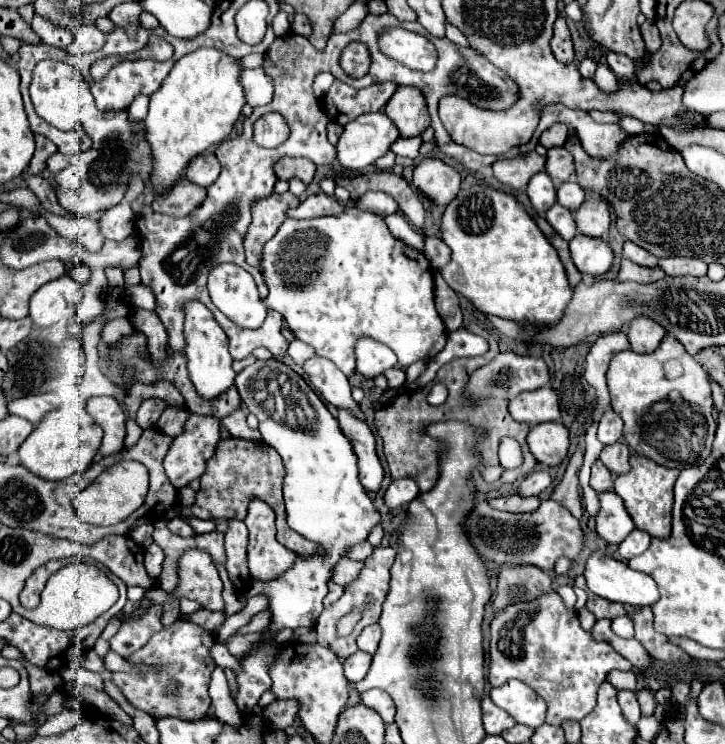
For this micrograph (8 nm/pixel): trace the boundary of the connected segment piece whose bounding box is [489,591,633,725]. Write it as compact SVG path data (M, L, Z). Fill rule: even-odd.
M551 591L549 595L543 595L541 599L533 601L519 601L503 607L495 619L491 621L491 651L489 651L489 683L493 687L499 687L507 683L509 679L517 679L533 687L545 703L549 703L549 725L561 725L567 719L581 721L585 715L589 715L595 707L597 689L605 681L607 673L611 669L623 669L629 671L633 665L621 657L609 643L595 641L591 633L583 631L579 625L577 609L565 607L561 597Z

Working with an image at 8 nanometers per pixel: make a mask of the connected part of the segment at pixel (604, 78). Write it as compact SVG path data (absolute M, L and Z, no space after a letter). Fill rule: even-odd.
M599 65L597 73L595 73L595 81L597 81L597 85L603 91L609 91L611 93L611 91L617 89L617 75L611 69L607 69L605 65Z

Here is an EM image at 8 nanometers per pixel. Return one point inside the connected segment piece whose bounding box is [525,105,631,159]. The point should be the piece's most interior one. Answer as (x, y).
(598, 140)

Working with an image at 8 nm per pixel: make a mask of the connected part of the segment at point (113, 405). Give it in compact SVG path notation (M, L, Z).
M91 397L87 403L87 413L105 431L99 453L107 457L121 451L125 439L125 413L121 405L113 397Z

